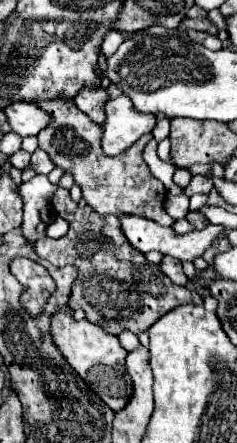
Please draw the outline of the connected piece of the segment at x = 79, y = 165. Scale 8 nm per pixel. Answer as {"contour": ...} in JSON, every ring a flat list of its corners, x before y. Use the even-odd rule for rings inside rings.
{"contour":[[38,99,34,101,34,105,38,105,52,117,48,127,38,135,40,147,50,155,56,167,74,175,74,183,82,189,82,197,98,215,134,213,150,217,152,221,168,227,174,223,174,219,168,217,164,211,164,185,150,173,142,157,148,135,142,135,126,153,118,157,108,157,102,153,100,147,100,127,90,121,90,117,86,117,72,99]]}

